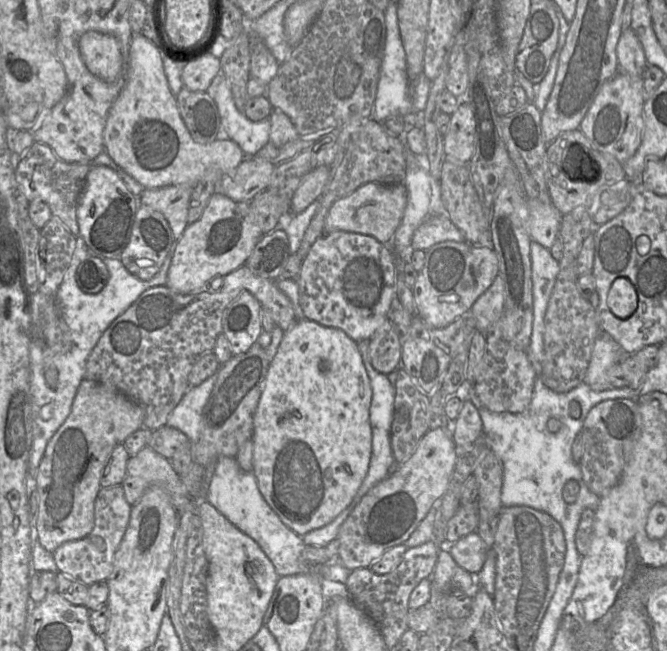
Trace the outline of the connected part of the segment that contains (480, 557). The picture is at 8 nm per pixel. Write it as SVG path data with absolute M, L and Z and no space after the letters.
M475 531L458 541L452 543L449 548L444 549L449 551L454 561L463 569L471 574L477 574L481 571L488 555L488 549L480 535Z

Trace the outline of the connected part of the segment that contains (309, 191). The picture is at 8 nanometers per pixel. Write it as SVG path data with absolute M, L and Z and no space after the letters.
M319 166L302 177L290 203L290 213L292 215L301 213L319 198L329 175L330 168L328 166Z

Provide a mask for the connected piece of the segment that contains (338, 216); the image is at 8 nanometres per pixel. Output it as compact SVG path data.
M366 183L345 197L338 198L330 207L325 219L324 231L346 231L369 235L385 245L391 245L394 234L402 220L407 189L404 184L382 185Z

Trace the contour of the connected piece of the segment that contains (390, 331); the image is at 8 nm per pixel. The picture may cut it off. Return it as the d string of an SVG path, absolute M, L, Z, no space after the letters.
M386 319L369 339L370 362L382 374L389 374L401 366L402 348L400 335Z

